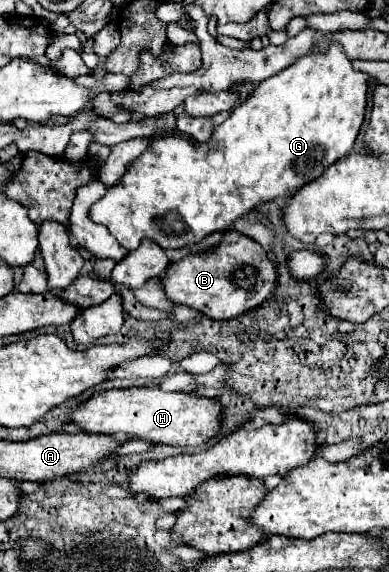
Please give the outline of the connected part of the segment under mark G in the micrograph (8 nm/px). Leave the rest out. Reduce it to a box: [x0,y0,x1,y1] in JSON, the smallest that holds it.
[89,40,369,250]

